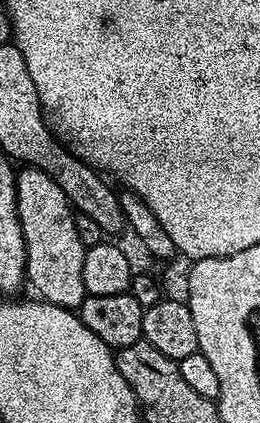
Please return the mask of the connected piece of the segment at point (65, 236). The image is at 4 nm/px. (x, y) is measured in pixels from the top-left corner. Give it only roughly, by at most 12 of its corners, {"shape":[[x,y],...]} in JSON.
{"shape":[[41,169],[16,175],[35,296],[79,310],[86,296],[66,191]]}

